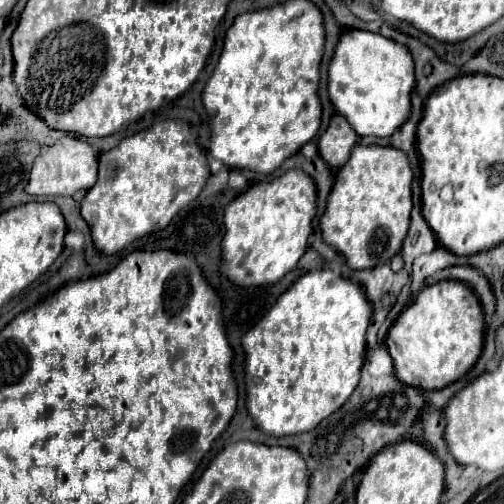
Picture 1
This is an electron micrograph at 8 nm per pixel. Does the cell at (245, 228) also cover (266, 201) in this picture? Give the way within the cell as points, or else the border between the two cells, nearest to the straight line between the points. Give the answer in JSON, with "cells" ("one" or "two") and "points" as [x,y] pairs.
{"cells":"one","points":[[264,223]]}

